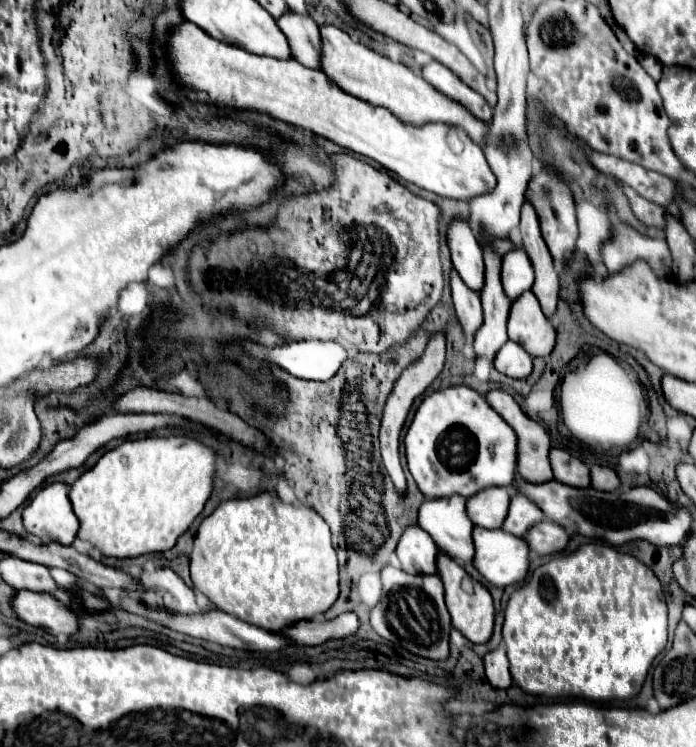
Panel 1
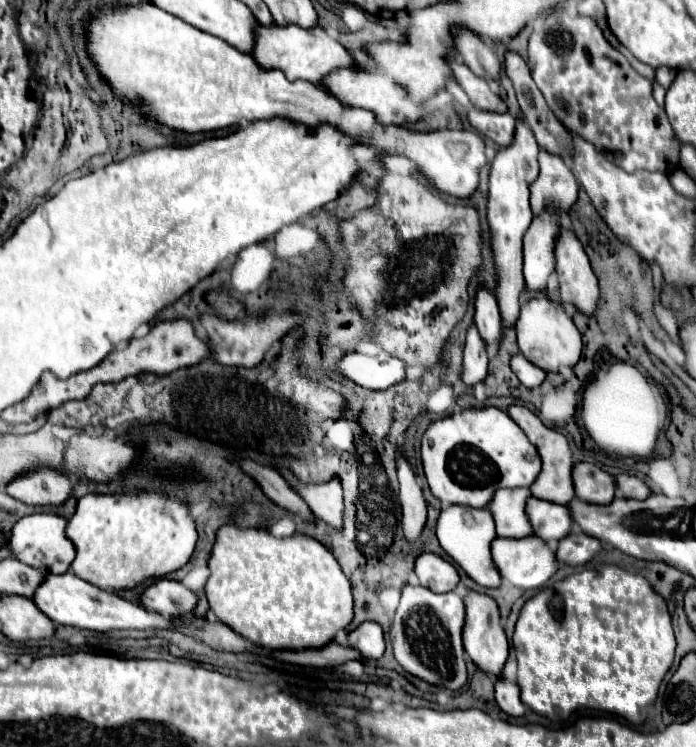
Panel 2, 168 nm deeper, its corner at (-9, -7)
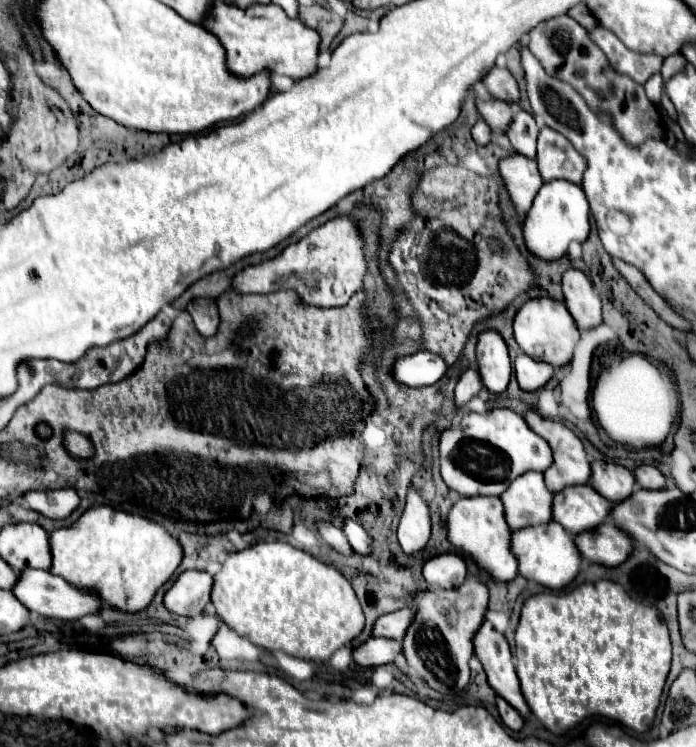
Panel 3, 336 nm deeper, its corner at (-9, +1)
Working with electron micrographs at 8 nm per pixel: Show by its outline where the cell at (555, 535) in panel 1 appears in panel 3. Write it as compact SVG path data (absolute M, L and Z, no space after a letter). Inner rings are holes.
M608 520L592 530L580 532L574 538L574 544L582 558L604 566L618 566L632 552L632 540L622 536L622 532L618 532Z

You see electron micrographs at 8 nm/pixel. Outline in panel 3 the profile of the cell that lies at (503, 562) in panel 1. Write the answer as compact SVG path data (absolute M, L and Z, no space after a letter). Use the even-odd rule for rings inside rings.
M556 522L546 526L526 526L514 530L510 536L510 550L518 562L518 574L526 580L534 580L546 588L564 588L574 580L580 568L580 554L574 546L574 538L564 532L564 528Z

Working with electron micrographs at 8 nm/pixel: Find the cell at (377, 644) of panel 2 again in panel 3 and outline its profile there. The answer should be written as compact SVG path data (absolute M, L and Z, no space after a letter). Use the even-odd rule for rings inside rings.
M402 608L398 612L390 612L380 616L372 626L372 638L392 638L402 640L406 628L410 626L412 612L408 608Z

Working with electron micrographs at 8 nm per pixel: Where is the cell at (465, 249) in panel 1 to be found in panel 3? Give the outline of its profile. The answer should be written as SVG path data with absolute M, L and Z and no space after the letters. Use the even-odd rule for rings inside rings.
M494 328L478 334L476 356L482 384L490 392L504 392L512 374L512 364L508 356L508 346Z

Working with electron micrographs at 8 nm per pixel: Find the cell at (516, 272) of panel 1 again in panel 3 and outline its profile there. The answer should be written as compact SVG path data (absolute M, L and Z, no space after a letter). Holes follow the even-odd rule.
M552 180L552 182L542 184L522 224L524 242L526 242L528 252L546 262L562 258L572 240L584 242L588 238L588 232L590 232L588 216L590 216L588 200L580 186L570 184L566 180Z

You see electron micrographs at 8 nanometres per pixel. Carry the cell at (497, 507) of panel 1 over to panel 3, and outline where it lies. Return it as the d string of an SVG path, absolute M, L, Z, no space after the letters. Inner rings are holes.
M526 472L518 476L500 500L504 504L510 530L548 524L552 520L552 492L548 492L542 472Z

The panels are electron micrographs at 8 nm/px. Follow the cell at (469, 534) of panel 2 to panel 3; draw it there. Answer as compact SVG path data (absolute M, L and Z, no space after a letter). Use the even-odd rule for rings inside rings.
M498 496L460 498L448 514L446 532L448 542L456 550L466 552L490 578L498 582L510 582L518 574L518 564L510 552L510 528L504 520L504 508Z

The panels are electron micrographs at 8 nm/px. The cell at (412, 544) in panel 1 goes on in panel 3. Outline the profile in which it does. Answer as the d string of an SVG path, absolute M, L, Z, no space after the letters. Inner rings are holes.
M434 554L424 562L424 578L428 584L442 588L458 588L466 578L466 562L458 554Z

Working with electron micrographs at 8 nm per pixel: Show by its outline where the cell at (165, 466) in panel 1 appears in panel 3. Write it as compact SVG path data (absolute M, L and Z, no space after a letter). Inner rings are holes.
M92 504L74 524L54 530L50 534L50 546L54 552L54 568L50 568L50 572L66 576L70 584L78 584L80 588L98 588L106 604L126 612L144 610L156 590L174 574L184 558L180 540L174 538L160 522L154 522L142 514L128 514L108 504Z

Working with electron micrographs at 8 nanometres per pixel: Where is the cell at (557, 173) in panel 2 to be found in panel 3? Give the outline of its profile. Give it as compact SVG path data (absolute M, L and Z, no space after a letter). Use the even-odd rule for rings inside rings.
M548 126L540 130L536 160L544 182L558 178L568 182L582 182L586 162L562 134L554 132Z

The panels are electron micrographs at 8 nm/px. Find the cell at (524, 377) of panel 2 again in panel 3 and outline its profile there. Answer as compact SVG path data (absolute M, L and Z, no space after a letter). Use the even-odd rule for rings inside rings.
M520 354L514 362L514 374L518 378L518 384L522 390L538 390L542 388L550 378L552 378L554 368L548 362L538 362L532 360L526 354Z

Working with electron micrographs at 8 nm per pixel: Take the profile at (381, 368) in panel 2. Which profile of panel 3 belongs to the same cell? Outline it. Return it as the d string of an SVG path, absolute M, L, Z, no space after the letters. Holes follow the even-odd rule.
M422 350L416 354L398 356L392 366L392 376L400 386L430 386L444 376L446 368L448 366L440 356Z

